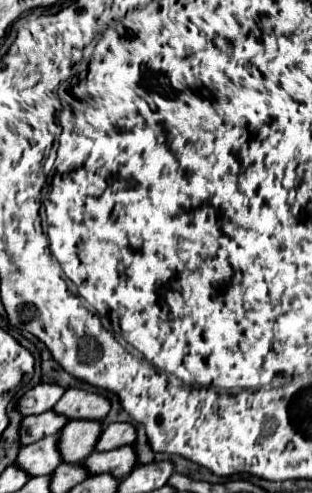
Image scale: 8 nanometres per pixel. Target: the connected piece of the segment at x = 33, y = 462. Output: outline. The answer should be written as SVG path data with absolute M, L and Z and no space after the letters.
M57 435L21 447L17 457L17 465L25 469L31 477L51 475L55 473L55 467L59 467L61 463L63 463L63 457L59 451Z

